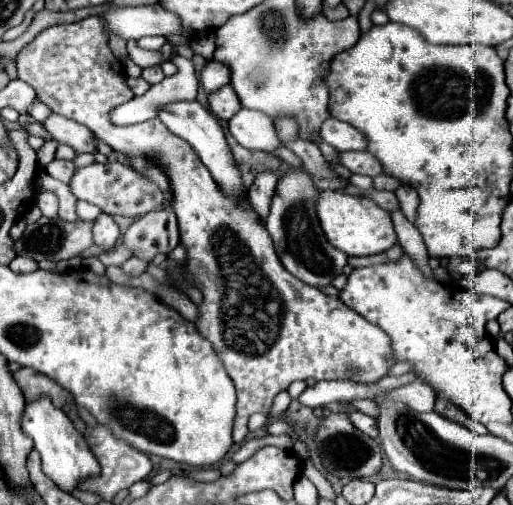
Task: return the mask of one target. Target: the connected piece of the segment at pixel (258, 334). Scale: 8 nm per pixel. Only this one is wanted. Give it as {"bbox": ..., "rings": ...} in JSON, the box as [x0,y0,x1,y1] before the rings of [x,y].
{"bbox":[16,17,394,443],"rings":[[[88,17],[76,23],[60,23],[44,29],[36,35],[36,39],[26,45],[16,59],[18,77],[34,87],[36,95],[44,105],[66,119],[82,123],[88,127],[100,141],[108,143],[114,151],[122,151],[130,155],[150,155],[162,163],[166,175],[170,177],[174,201],[172,209],[178,217],[180,227],[180,243],[186,247],[186,269],[200,285],[202,303],[198,305],[198,321],[194,323],[198,333],[208,339],[226,367],[226,373],[236,385],[238,393],[238,413],[234,421],[234,441],[242,443],[248,435],[248,417],[252,413],[268,413],[272,399],[284,391],[292,381],[306,379],[352,379],[356,383],[374,383],[382,379],[388,369],[394,365],[390,359],[390,337],[368,323],[354,309],[346,307],[338,297],[328,297],[320,289],[310,287],[290,275],[272,245],[272,239],[266,227],[260,223],[258,215],[250,211],[248,203],[242,199],[234,199],[232,195],[224,195],[210,171],[192,151],[192,147],[166,131],[166,125],[160,119],[150,119],[146,123],[130,125],[130,127],[114,127],[110,123],[110,111],[134,97],[130,87],[124,83],[124,67],[112,55],[108,47],[106,35],[102,35],[102,27],[98,27],[98,19]]]}

